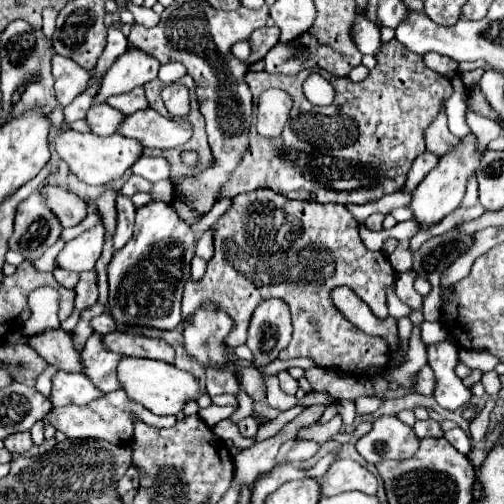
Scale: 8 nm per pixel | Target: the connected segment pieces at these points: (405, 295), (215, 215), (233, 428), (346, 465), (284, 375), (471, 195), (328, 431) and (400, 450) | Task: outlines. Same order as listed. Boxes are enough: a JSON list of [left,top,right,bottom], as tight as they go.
[[395,271,423,329],[191,197,231,241],[213,419,255,449],[321,459,379,497],[279,371,299,395],[461,177,477,207],[296,414,343,444],[357,417,419,463]]

